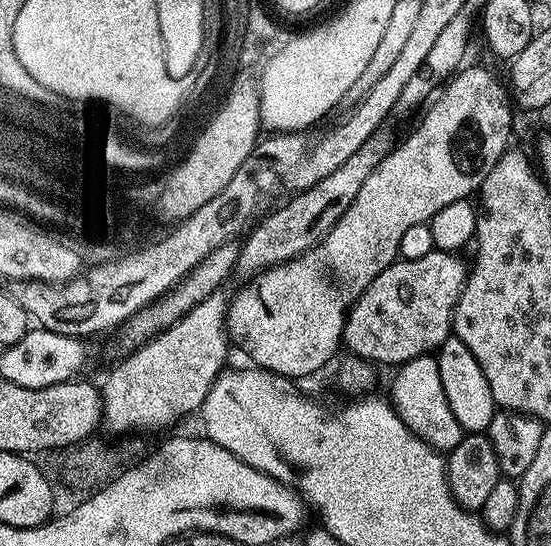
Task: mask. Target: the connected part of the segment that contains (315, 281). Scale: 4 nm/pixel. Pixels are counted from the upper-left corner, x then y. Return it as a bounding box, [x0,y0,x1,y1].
[227,67,513,379]

